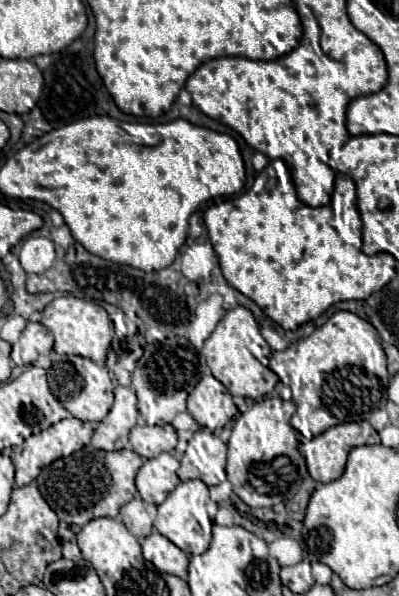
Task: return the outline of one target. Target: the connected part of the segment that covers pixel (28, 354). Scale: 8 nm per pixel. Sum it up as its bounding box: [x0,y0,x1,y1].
[19,322,53,364]

